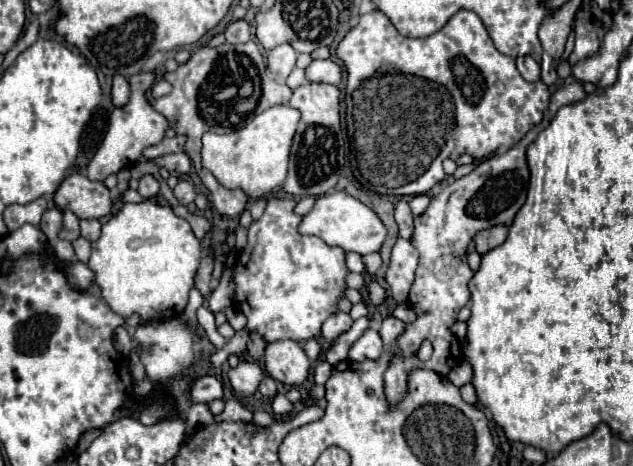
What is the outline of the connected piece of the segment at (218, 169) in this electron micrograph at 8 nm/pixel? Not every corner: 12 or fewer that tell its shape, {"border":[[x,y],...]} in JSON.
{"border":[[278,104],[204,134],[202,166],[252,200],[286,178],[300,112]]}

